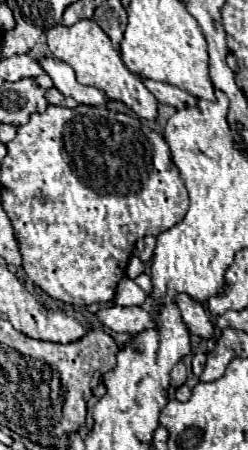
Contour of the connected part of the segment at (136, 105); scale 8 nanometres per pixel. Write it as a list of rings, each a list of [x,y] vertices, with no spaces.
[[[82,19],[74,27],[62,27],[62,25],[52,27],[48,31],[48,49],[52,51],[52,55],[56,59],[68,63],[74,69],[78,83],[92,85],[92,87],[100,89],[106,97],[110,97],[114,101],[122,101],[142,119],[148,119],[148,121],[156,119],[156,115],[158,115],[156,97],[144,87],[140,77],[132,75],[124,67],[124,63],[120,59],[120,53],[114,49],[110,37],[98,27],[96,21]]]

